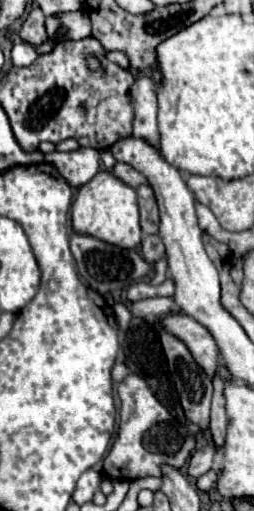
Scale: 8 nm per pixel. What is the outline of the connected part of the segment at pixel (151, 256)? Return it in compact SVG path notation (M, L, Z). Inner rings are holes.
M143 236L143 242L141 242L141 252L143 252L143 258L149 262L149 264L155 264L159 262L163 256L165 256L165 246L163 246L163 240L159 236Z

